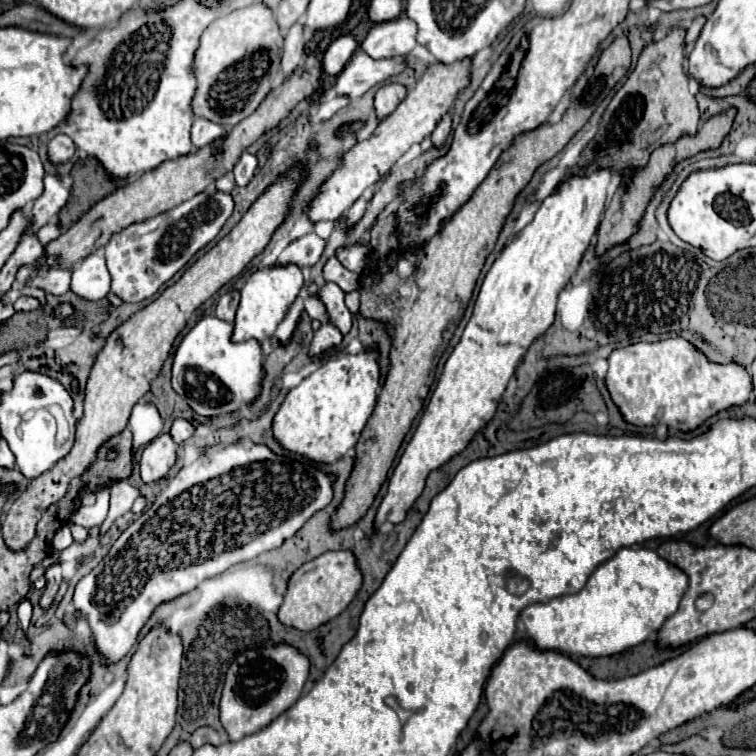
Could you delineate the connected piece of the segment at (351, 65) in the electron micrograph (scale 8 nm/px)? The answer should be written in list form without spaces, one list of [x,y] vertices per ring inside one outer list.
[[[357,50],[351,60],[347,62],[347,66],[341,72],[341,80],[337,76],[335,82],[335,92],[337,94],[345,94],[351,100],[363,96],[369,88],[373,88],[375,84],[381,84],[385,80],[389,80],[391,76],[401,74],[407,68],[407,60],[373,60],[371,56],[365,56],[365,52]]]

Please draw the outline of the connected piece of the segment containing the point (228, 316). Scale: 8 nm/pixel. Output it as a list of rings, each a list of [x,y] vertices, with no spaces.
[[[231,290],[227,294],[223,294],[217,302],[217,308],[215,308],[215,314],[217,318],[225,320],[225,322],[233,322],[235,318],[235,312],[237,312],[237,306],[239,306],[239,292],[237,290]]]

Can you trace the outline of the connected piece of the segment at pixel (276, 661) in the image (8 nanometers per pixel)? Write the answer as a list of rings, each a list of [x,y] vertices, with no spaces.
[[[287,644],[245,650],[243,654],[239,654],[225,674],[223,698],[219,704],[221,724],[229,740],[237,742],[243,736],[255,734],[261,728],[269,726],[273,720],[277,720],[277,716],[287,712],[301,696],[301,688],[307,676],[309,660]]]

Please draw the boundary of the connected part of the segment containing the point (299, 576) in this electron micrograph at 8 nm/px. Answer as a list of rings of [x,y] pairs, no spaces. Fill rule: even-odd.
[[[347,550],[339,552],[325,552],[317,556],[315,560],[303,564],[287,582],[287,592],[283,598],[283,604],[277,612],[277,618],[291,628],[311,632],[319,628],[321,624],[329,622],[337,614],[341,614],[357,590],[361,588],[361,572],[355,564],[355,558]]]

